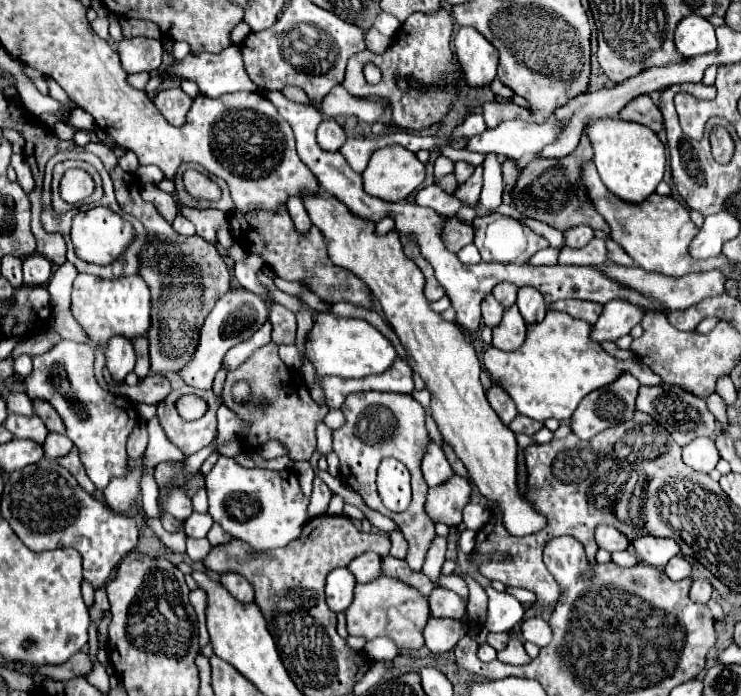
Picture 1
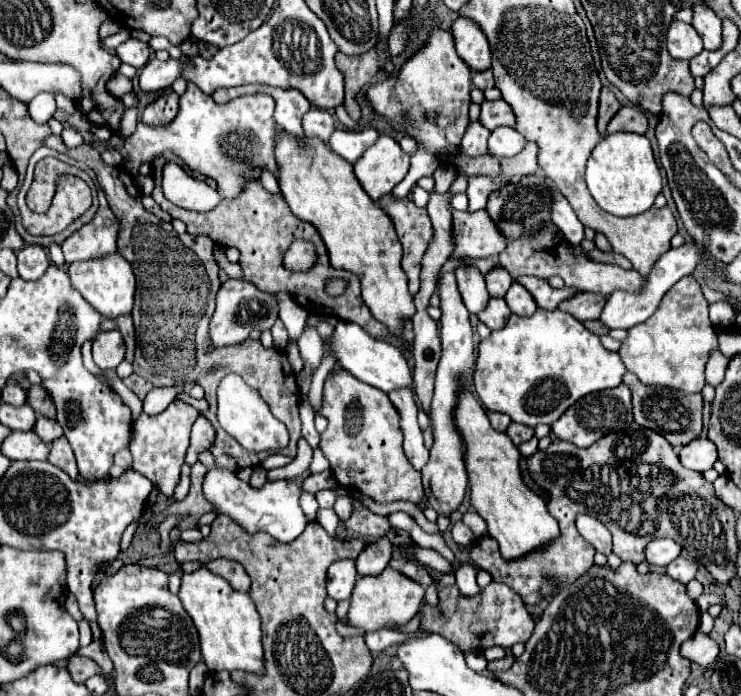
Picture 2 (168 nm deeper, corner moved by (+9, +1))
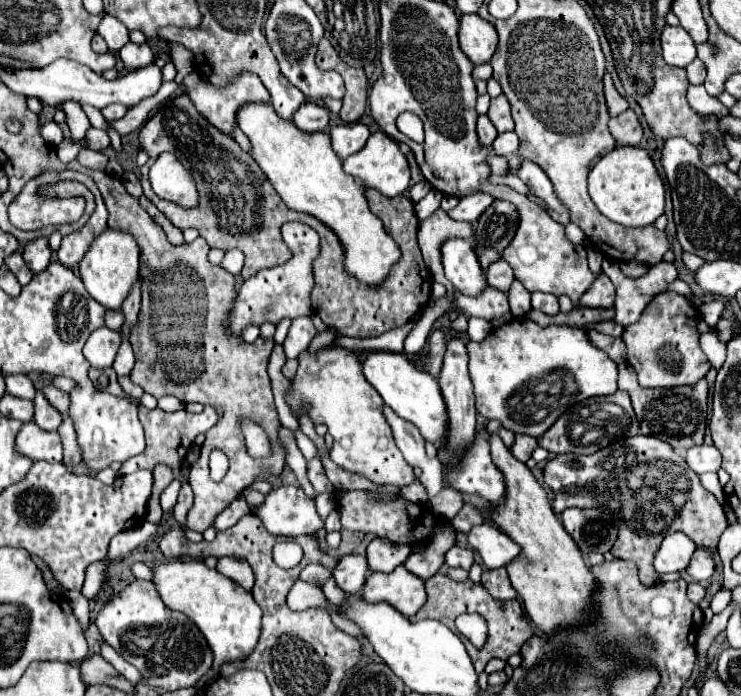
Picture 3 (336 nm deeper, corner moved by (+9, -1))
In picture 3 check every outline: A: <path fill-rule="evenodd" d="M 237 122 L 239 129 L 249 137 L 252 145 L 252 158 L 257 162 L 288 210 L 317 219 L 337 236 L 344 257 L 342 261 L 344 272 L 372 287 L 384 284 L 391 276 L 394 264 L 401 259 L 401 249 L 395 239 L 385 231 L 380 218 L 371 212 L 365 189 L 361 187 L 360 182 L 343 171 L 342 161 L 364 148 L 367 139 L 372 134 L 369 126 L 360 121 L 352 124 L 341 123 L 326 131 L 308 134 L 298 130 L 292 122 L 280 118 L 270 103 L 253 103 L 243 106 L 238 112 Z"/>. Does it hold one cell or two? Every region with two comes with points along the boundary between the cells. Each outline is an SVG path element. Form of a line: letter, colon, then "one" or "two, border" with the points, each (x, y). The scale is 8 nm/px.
A: two, border (327, 130), (331, 147), (341, 160)

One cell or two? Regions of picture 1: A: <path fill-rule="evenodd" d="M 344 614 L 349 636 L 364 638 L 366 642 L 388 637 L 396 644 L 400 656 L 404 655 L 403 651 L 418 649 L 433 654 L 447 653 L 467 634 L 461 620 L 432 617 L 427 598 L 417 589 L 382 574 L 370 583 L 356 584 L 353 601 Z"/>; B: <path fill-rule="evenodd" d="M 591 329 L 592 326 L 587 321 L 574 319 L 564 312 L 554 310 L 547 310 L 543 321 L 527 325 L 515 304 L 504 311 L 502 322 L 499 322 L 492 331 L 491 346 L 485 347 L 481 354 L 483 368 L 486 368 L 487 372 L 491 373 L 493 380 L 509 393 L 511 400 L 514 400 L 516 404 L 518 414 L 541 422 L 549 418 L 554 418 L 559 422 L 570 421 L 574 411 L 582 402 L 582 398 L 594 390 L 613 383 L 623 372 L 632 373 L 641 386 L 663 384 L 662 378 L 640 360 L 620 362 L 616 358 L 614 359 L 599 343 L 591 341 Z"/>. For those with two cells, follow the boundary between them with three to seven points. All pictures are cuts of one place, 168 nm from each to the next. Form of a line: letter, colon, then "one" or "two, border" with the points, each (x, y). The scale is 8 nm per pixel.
A: two, border (431, 616), (422, 631), (425, 648)
B: two, border (527, 325), (525, 338), (516, 349), (505, 351), (493, 345), (491, 346)

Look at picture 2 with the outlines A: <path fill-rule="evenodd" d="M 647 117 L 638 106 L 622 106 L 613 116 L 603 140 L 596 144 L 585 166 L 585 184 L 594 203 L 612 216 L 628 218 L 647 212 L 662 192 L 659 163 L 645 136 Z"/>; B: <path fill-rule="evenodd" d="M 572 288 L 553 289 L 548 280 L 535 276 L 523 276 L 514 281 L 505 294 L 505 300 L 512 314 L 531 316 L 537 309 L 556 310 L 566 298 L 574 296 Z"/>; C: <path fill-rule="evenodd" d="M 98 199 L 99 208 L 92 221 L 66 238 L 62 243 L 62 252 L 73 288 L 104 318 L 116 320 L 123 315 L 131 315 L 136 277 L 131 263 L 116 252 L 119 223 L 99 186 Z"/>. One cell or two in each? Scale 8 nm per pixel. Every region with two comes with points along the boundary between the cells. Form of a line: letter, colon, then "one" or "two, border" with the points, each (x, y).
A: two, border (606, 135), (616, 131), (630, 131), (644, 135)
B: two, border (519, 281), (530, 293), (538, 308)
C: two, border (115, 252), (100, 258), (75, 260), (67, 266)

